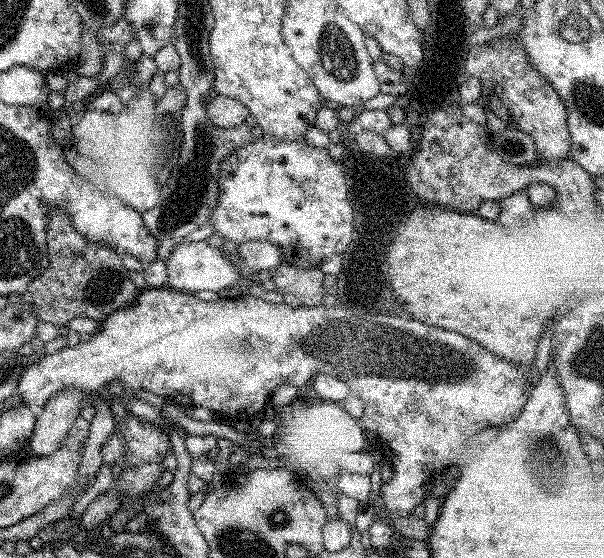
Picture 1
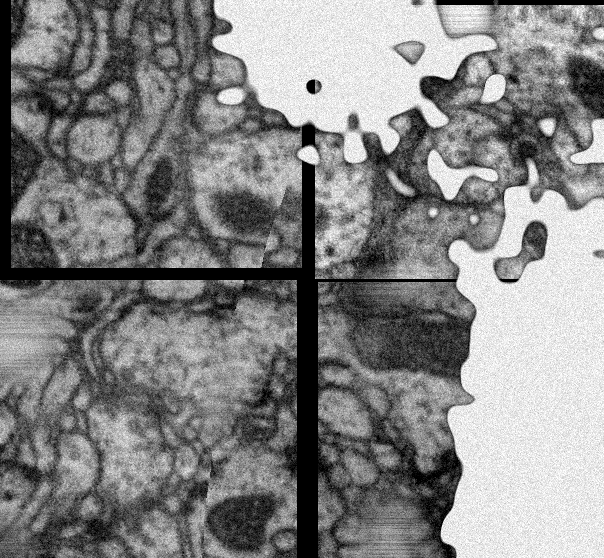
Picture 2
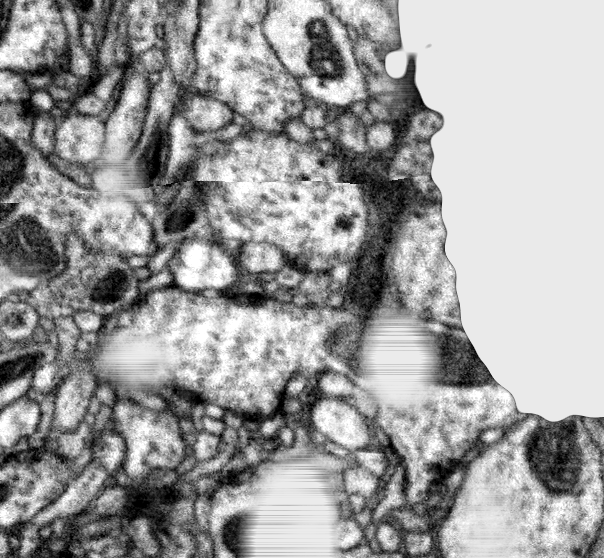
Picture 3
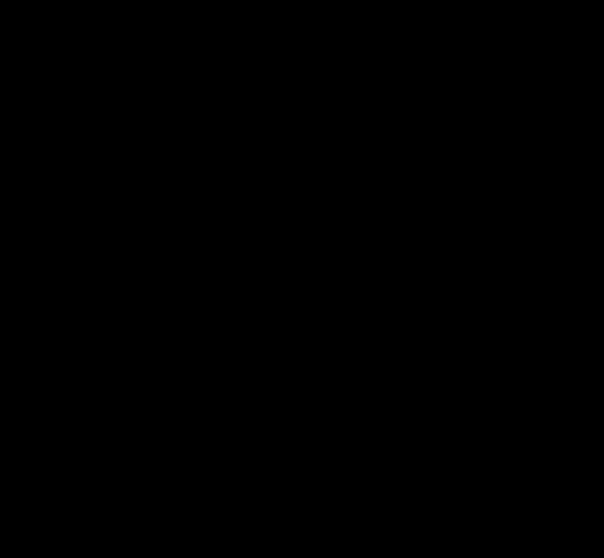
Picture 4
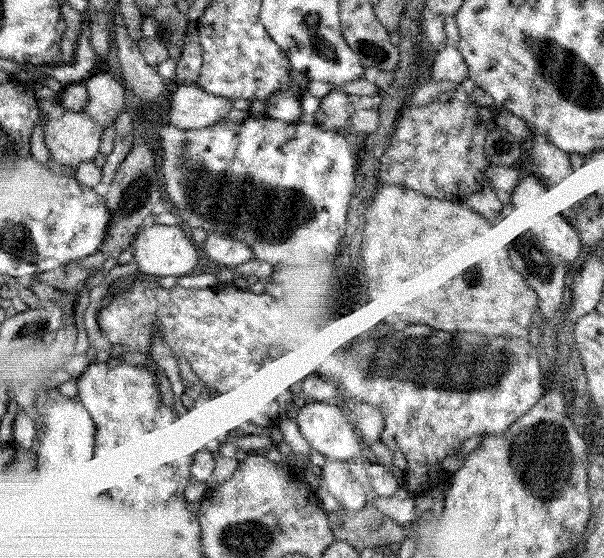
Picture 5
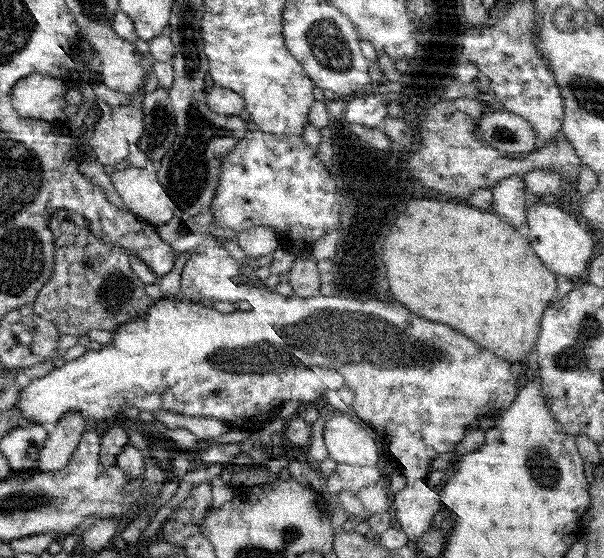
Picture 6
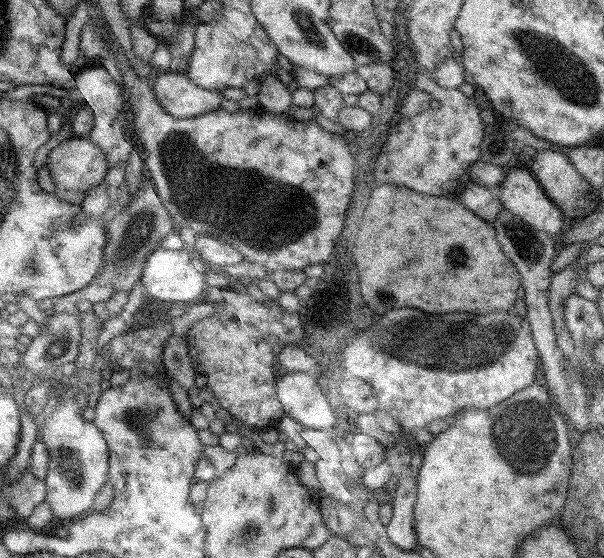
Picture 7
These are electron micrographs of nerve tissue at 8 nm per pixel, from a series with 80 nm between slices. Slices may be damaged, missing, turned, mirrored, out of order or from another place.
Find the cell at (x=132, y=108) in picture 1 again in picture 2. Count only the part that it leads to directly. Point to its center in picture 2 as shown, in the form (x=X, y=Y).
(x=156, y=91)

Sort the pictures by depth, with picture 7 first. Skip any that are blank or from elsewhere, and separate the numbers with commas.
7, 5, 2, 3, 1, 6

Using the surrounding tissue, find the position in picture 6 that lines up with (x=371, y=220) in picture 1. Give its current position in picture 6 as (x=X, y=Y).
(x=362, y=209)

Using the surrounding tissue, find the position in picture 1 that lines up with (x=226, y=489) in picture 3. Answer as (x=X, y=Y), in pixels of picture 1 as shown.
(x=215, y=490)

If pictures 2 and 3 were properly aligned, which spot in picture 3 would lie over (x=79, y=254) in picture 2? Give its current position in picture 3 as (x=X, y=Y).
(x=82, y=255)

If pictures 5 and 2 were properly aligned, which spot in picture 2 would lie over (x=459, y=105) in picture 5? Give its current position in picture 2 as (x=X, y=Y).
(x=483, y=114)

